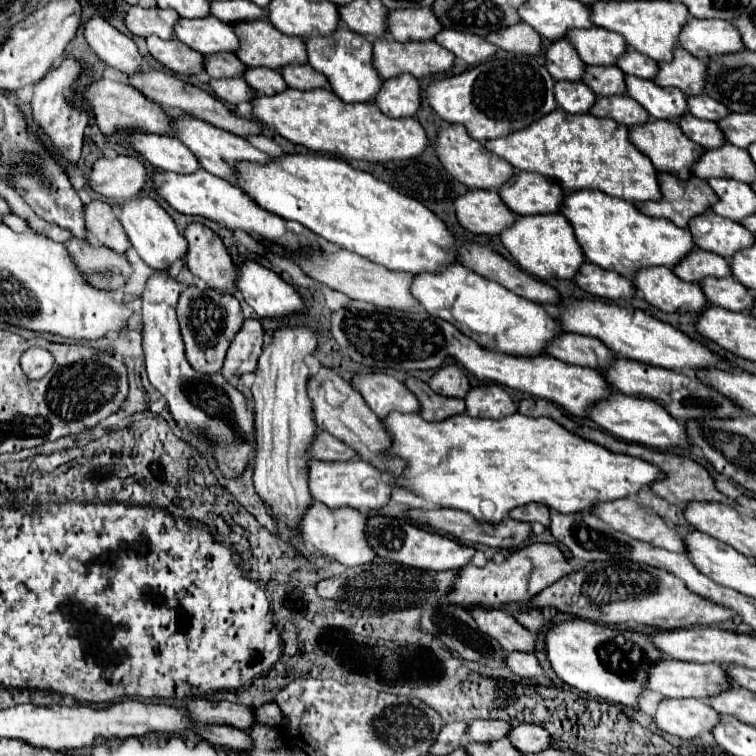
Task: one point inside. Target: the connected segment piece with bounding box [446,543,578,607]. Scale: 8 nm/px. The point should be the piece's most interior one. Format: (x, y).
(526, 572)

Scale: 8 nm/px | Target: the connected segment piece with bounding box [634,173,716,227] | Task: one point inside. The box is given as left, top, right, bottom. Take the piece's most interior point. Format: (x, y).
(682, 199)

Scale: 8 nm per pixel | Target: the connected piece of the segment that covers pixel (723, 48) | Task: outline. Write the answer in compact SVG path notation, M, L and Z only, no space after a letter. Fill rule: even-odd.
M694 17L682 27L678 45L702 61L718 53L736 53L742 49L738 31L730 21Z

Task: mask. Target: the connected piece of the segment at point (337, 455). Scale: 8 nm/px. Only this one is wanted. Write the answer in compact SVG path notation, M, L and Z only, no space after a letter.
M322 433L314 439L314 445L312 445L312 459L320 459L320 461L352 461L352 459L358 459L358 453L344 445L340 439L328 435L328 433Z

